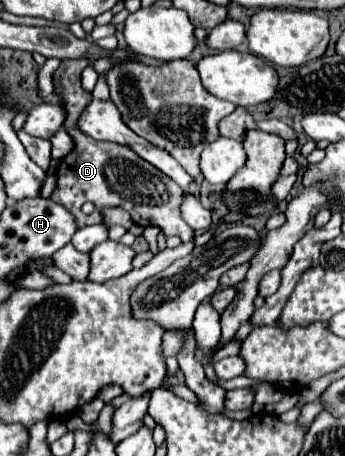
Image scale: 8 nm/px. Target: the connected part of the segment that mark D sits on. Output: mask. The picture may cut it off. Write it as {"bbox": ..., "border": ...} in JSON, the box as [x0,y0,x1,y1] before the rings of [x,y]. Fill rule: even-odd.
{"bbox":[51,59,195,243],"border":[[[65,59],[65,61],[61,61],[61,65],[55,73],[55,77],[61,77],[61,93],[67,103],[67,111],[69,111],[65,127],[67,127],[67,133],[75,141],[75,149],[59,165],[59,171],[57,171],[59,183],[57,183],[57,189],[51,195],[51,199],[55,203],[61,203],[63,207],[67,207],[77,217],[77,227],[101,223],[99,209],[123,207],[125,211],[131,213],[131,219],[135,225],[141,225],[141,227],[155,225],[167,237],[175,235],[183,243],[193,241],[195,231],[183,221],[183,217],[179,213],[179,203],[183,203],[183,193],[187,193],[187,189],[183,189],[181,185],[175,185],[175,181],[171,181],[171,177],[167,177],[159,169],[151,167],[147,161],[139,159],[131,149],[117,145],[117,143],[91,141],[89,137],[81,135],[75,129],[77,117],[81,115],[85,105],[91,101],[91,93],[85,93],[81,89],[81,71],[87,65],[89,65],[89,61],[85,61],[85,59],[73,59],[73,61]],[[87,201],[93,203],[97,211],[85,215],[81,211],[81,207]]]}

